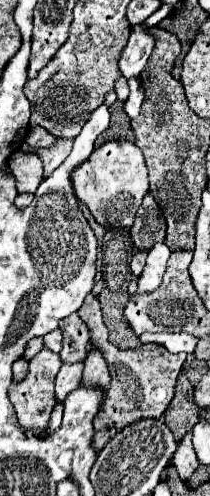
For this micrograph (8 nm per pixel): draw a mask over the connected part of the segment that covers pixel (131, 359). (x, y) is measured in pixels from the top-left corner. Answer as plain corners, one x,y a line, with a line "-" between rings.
89,293
85,297
85,303
81,305
81,309
77,313
87,323
89,331
91,331
91,343
103,351
103,355
109,363
111,375
113,375
111,387
107,391
107,399
105,399
99,415
93,421
95,431
123,429
145,417
161,417
173,399
175,381
185,363
185,355
183,353
173,355
165,347
159,347
155,343
141,345
137,349
119,349
113,343
109,343
107,327
101,319
101,307
93,293

